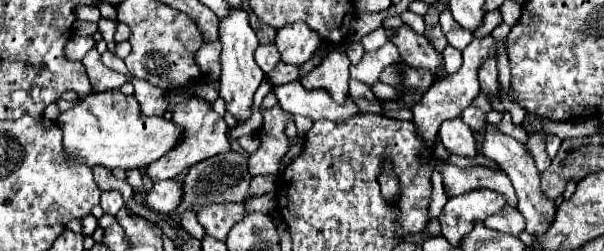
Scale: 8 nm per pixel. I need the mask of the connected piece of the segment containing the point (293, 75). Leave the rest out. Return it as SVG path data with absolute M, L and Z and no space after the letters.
M277 64L273 68L273 72L267 74L269 82L275 86L275 84L283 84L283 82L291 82L291 80L297 80L299 78L299 68L297 66L291 66L291 64Z

